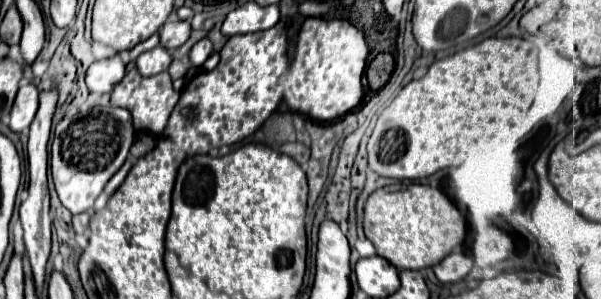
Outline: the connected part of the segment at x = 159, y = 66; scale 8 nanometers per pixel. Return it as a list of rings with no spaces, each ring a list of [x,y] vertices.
[[[156,47],[152,51],[146,51],[142,53],[138,59],[136,59],[136,69],[138,73],[150,77],[150,75],[156,75],[156,73],[162,73],[168,69],[172,57],[170,53],[164,49],[164,47]]]

